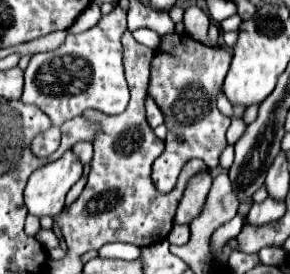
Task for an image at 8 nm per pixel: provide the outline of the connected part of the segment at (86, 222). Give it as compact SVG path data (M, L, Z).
M127 31L123 35L125 79L131 91L131 101L127 109L119 115L105 115L101 111L83 111L83 117L93 119L93 123L101 125L101 131L97 131L93 139L95 155L91 161L91 173L83 193L55 219L67 243L67 251L83 255L91 249L101 249L105 243L113 241L147 247L149 243L157 243L157 239L165 239L173 227L175 209L181 201L187 181L197 171L207 169L207 165L201 159L191 159L181 169L177 187L169 195L161 195L161 191L157 191L157 187L151 181L151 165L165 147L163 141L149 127L143 107L147 99L149 63L153 59L153 53L155 53L153 49L137 43L133 35Z

